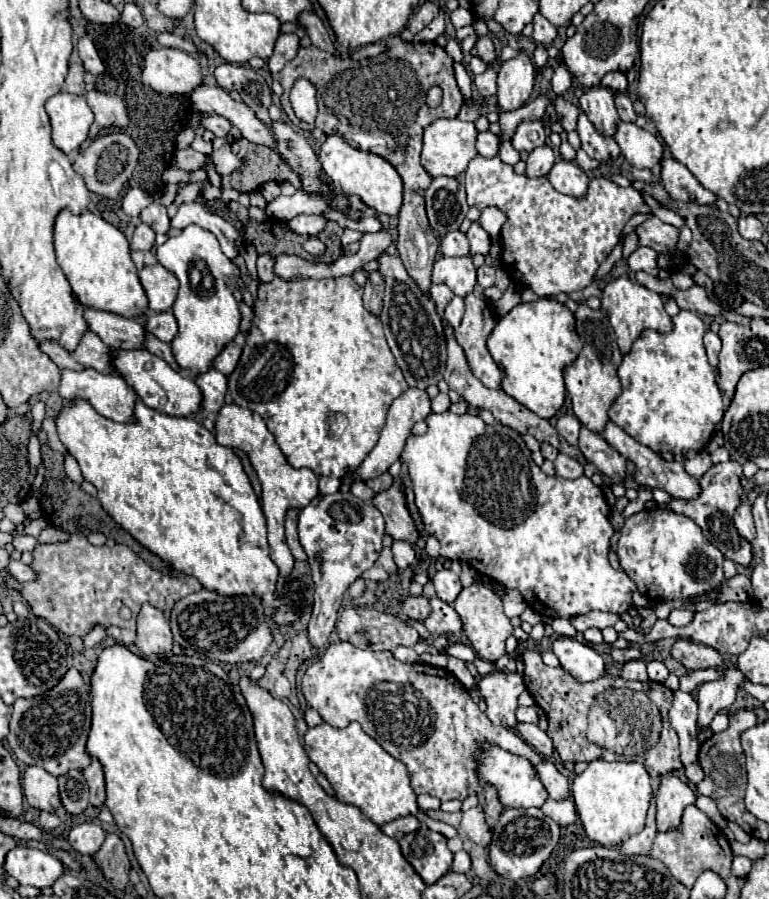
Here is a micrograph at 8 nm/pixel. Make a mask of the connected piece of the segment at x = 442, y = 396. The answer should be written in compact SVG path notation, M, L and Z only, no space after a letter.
M439 393L439 395L431 401L431 411L433 411L433 413L443 413L443 411L449 409L449 405L451 405L449 395L447 395L447 393Z

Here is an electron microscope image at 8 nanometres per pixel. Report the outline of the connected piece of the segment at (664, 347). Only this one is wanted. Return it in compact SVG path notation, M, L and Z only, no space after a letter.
M679 311L679 315L673 317L673 325L675 329L671 333L643 331L641 337L633 343L631 353L623 357L623 363L619 367L623 393L611 405L609 419L641 445L653 451L669 449L673 455L677 455L681 451L703 451L705 445L711 441L717 425L721 423L725 407L721 391L715 383L715 371L705 355L703 347L705 325L701 317L697 317L691 311Z

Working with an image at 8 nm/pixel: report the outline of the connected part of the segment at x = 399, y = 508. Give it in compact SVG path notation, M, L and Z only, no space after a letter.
M389 487L387 491L381 491L375 495L373 505L381 511L387 523L387 533L395 537L397 541L407 543L419 543L421 535L415 527L415 521L407 509L407 501L401 487Z

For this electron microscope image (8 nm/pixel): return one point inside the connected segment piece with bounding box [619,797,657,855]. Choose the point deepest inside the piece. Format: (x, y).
(639, 844)

